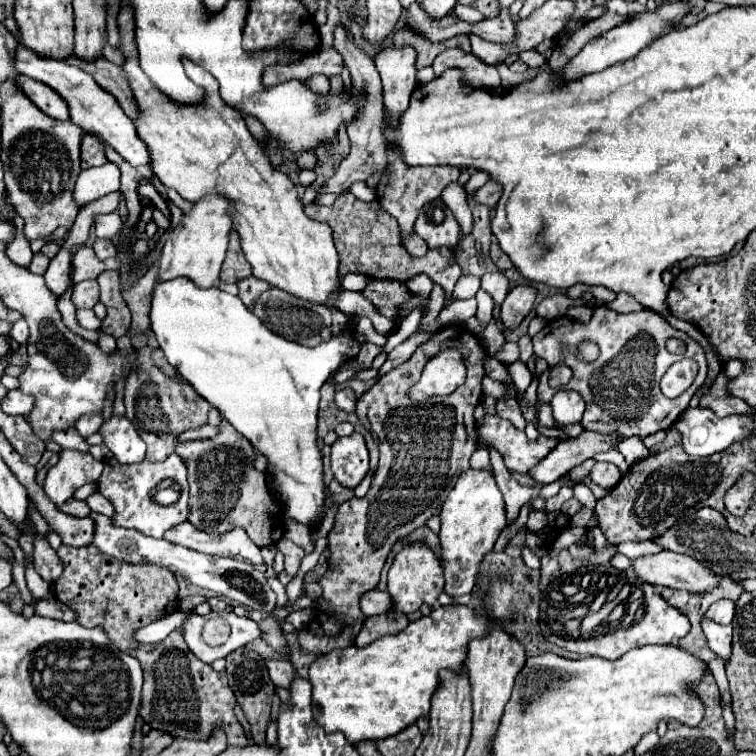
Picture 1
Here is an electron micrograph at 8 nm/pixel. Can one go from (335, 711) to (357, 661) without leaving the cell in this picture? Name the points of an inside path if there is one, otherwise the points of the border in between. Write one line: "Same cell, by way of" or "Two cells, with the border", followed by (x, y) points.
Same cell, by way of (342, 701)

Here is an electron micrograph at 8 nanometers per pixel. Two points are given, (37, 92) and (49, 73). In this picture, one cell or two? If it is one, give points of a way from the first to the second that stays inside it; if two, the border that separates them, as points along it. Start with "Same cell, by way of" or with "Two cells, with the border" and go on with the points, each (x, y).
Two cells, with the border (18, 74), (23, 74), (28, 76), (28, 78), (45, 83), (55, 93), (58, 93), (59, 97), (67, 103), (70, 111), (70, 120)

